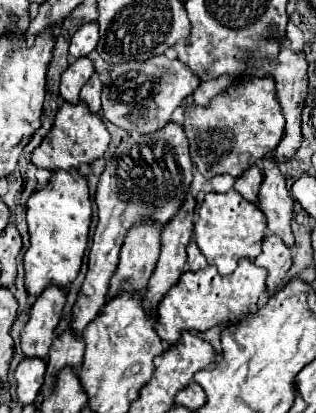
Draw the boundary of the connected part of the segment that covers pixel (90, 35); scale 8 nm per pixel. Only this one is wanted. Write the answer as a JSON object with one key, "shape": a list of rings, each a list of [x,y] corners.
{"shape":[[[86,23],[82,25],[82,29],[72,37],[72,43],[70,43],[70,55],[74,59],[80,59],[80,57],[86,57],[90,51],[96,49],[98,45],[98,25],[96,23]]]}

